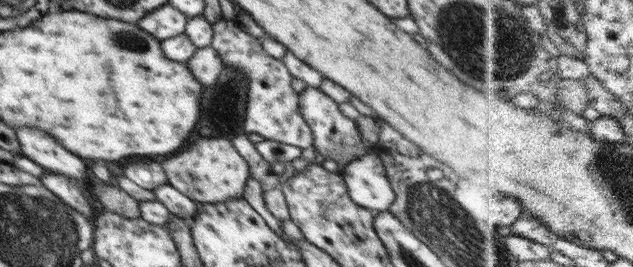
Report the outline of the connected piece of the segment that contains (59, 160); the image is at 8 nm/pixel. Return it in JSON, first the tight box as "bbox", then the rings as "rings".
{"bbox":[16,128,86,180],"rings":[[[20,128],[16,130],[18,142],[22,148],[20,155],[24,154],[32,162],[40,164],[46,170],[64,174],[68,178],[84,180],[86,166],[82,158],[76,158],[72,152],[60,148],[52,136],[38,128]]]}

